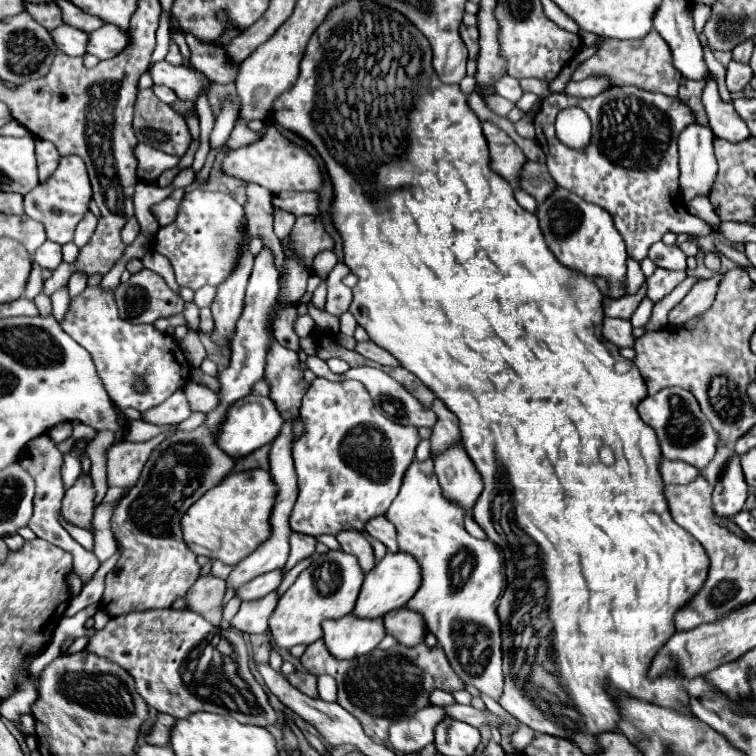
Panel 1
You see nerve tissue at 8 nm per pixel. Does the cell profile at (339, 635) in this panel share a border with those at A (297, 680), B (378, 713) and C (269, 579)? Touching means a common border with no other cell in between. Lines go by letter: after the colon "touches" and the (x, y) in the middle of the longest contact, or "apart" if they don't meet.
A: apart
B: touches (344, 658)
C: apart

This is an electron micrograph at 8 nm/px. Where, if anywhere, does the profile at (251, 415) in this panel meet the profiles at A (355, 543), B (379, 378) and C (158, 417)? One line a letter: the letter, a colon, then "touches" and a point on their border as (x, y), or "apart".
A: apart
B: apart
C: apart

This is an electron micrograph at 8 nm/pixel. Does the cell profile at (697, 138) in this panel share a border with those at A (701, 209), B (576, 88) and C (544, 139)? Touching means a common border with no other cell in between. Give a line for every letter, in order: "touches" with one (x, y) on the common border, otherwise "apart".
A: touches (696, 197)
B: apart
C: touches (678, 163)

